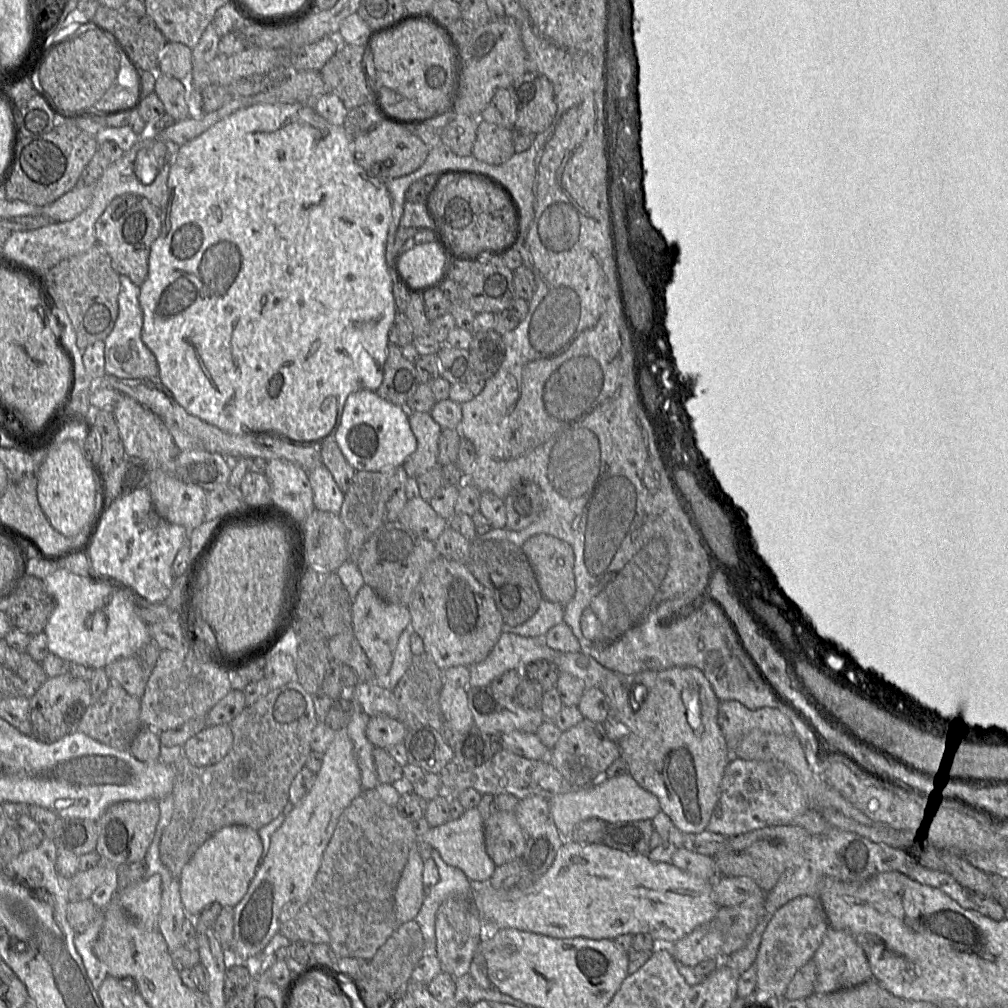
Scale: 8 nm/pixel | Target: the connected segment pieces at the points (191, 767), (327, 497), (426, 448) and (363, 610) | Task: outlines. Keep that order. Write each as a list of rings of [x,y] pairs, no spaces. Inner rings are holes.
[[[290,681],[246,706],[229,724],[233,734],[233,745],[228,754],[211,766],[196,766],[184,755],[173,765],[175,784],[172,795],[174,810],[168,826],[163,830],[160,841],[160,859],[173,878],[180,879],[183,867],[195,852],[214,833],[232,825],[248,826],[256,831],[279,816],[289,802],[290,786],[305,766],[311,753],[311,737],[318,723],[312,695],[297,681]]]
[[[322,464],[307,472],[313,490],[315,509],[339,514],[344,493],[339,489],[327,467]]]
[[[409,412],[409,424],[416,437],[416,450],[402,467],[408,477],[418,475],[438,465],[438,445],[442,428],[429,412]]]
[[[366,584],[352,602],[353,634],[373,666],[375,681],[383,683],[385,687],[399,637],[406,628],[410,627],[410,623],[408,606],[385,602]]]

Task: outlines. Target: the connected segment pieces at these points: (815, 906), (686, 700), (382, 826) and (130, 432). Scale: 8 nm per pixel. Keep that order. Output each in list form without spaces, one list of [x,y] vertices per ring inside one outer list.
[[[799,896],[780,907],[773,915],[763,933],[760,947],[754,962],[757,969],[756,991],[768,992],[769,994],[774,994],[774,996],[782,999],[787,986],[796,972],[813,958],[816,950],[822,942],[827,927],[828,920],[818,898]]]
[[[674,667],[666,670],[648,670],[638,673],[631,678],[626,679],[628,695],[621,696],[618,699],[616,708],[616,719],[629,729],[629,734],[624,736],[617,743],[620,748],[620,754],[628,765],[628,773],[636,780],[636,782],[647,791],[657,796],[661,810],[666,813],[673,824],[684,834],[700,833],[706,830],[710,821],[713,810],[718,802],[720,795],[720,784],[724,770],[731,760],[731,754],[728,750],[726,740],[718,723],[718,705],[719,700],[716,697],[712,686],[703,675],[703,673],[695,667]]]
[[[375,788],[362,791],[341,814],[331,840],[323,853],[321,866],[311,886],[308,900],[305,903],[305,909],[327,930],[330,936],[329,945],[337,957],[362,958],[369,961],[374,957],[379,947],[381,947],[397,929],[399,924],[395,916],[394,893],[407,863],[409,852],[413,847],[418,845],[418,841],[419,838],[413,830],[412,823],[403,818],[395,806],[387,805],[381,799]]]
[[[120,394],[112,409],[126,456],[141,458],[150,466],[148,489],[156,512],[166,521],[192,530],[205,521],[207,492],[200,486],[185,483],[175,475],[175,460],[180,453],[166,423],[135,399]]]

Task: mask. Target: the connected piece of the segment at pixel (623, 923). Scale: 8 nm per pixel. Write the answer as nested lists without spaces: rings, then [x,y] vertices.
[[[565,840],[552,865],[532,886],[494,889],[488,881],[471,882],[471,889],[472,903],[484,923],[484,936],[494,929],[515,928],[552,938],[592,940],[648,933],[654,940],[674,943],[715,917],[720,906],[714,900],[711,880],[694,876],[671,863],[651,861],[645,854],[627,853],[603,843]]]

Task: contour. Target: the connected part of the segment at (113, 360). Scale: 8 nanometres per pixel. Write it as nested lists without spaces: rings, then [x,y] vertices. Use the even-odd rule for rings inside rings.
[[[120,275],[120,285],[118,317],[113,330],[104,340],[105,372],[119,378],[158,380],[158,362],[142,341],[143,312],[139,302],[140,287],[125,275]]]

